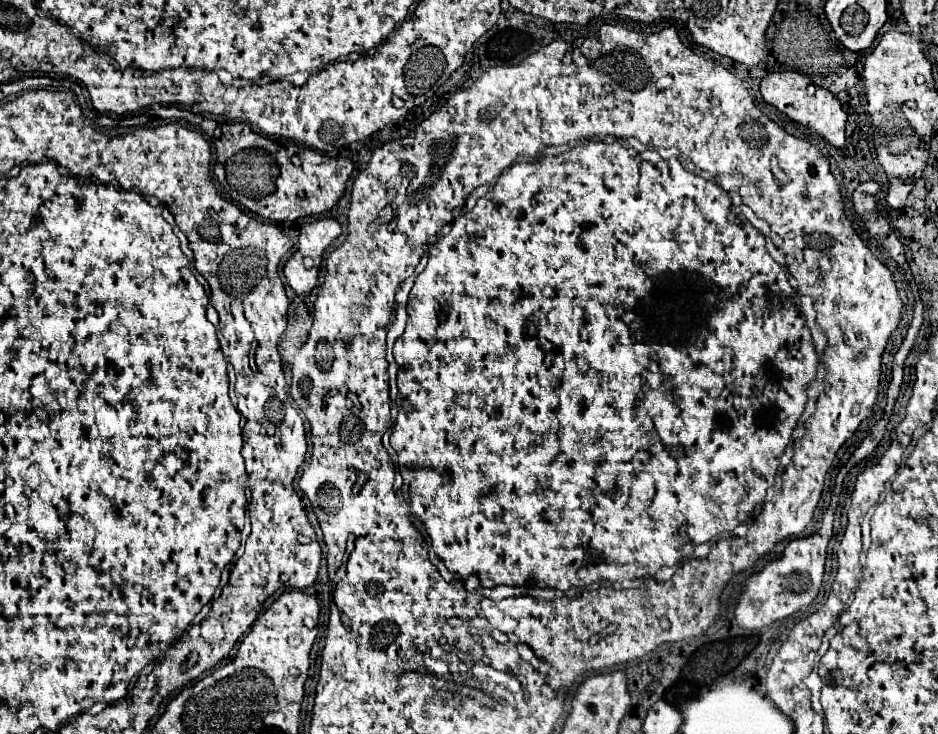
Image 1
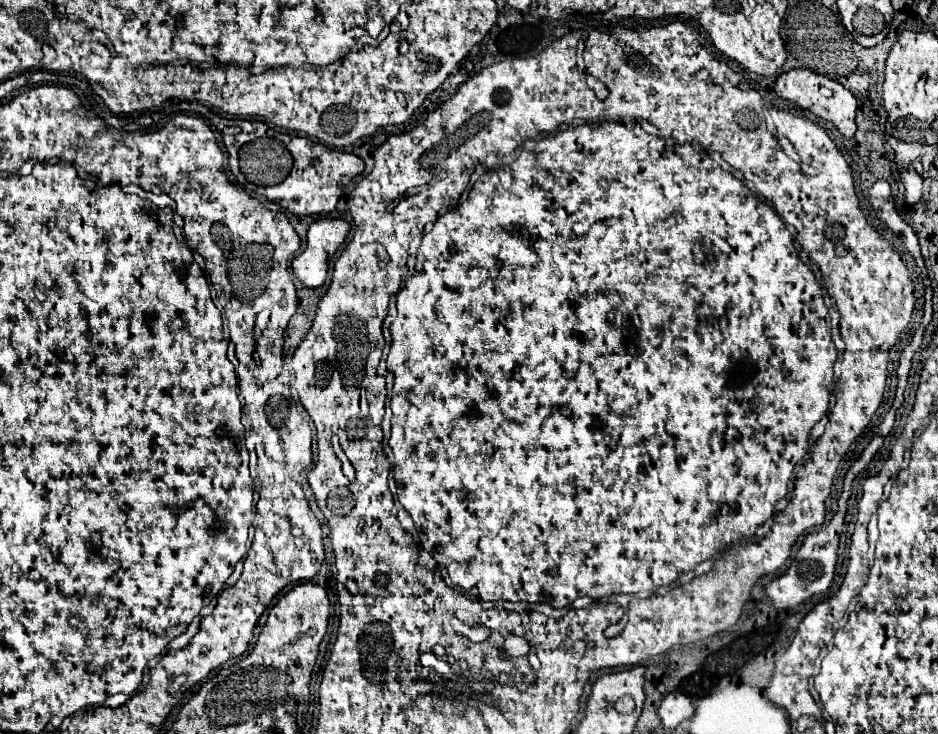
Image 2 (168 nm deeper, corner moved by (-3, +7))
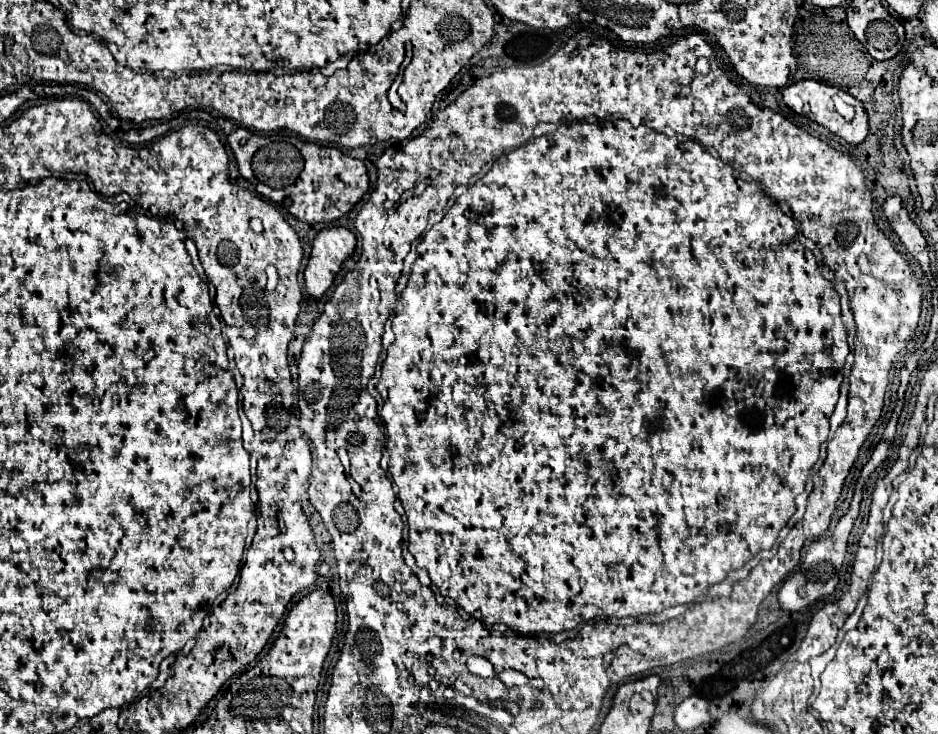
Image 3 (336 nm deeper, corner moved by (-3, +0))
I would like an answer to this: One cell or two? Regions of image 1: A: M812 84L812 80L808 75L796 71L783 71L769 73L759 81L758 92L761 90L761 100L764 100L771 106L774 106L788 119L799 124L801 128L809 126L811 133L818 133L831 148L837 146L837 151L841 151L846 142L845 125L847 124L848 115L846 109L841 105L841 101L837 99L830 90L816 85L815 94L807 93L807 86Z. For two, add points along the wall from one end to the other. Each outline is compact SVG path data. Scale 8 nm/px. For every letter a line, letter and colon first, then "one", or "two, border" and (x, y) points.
A: one

